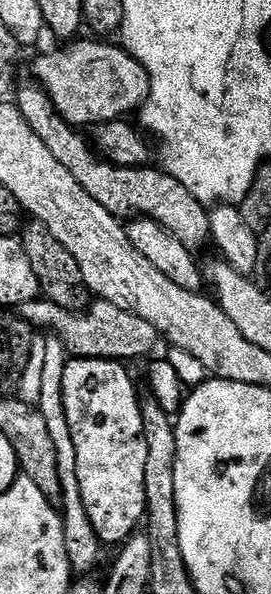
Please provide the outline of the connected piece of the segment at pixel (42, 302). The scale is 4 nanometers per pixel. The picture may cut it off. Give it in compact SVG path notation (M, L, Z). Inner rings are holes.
M38 298L31 303L23 303L17 308L19 318L31 324L32 328L48 327L50 334L56 335L63 342L68 356L76 359L113 359L128 361L147 355L158 343L161 343L159 331L149 321L129 313L125 309L117 309L109 301L99 299L92 302L85 311L77 312L61 309L61 305L50 303L48 299Z

